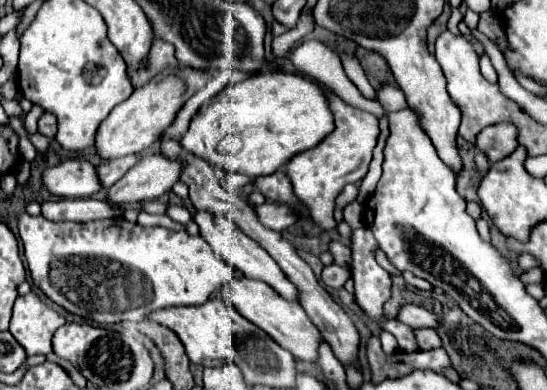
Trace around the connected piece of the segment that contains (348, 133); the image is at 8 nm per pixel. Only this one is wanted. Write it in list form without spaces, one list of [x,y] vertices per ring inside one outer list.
[[[327,91],[331,109],[335,113],[335,131],[327,135],[319,145],[313,149],[307,149],[303,153],[297,153],[289,163],[285,165],[285,173],[293,185],[293,191],[297,199],[309,209],[309,215],[315,225],[319,225],[323,231],[335,229],[337,223],[334,219],[335,199],[339,191],[343,191],[345,185],[357,183],[365,177],[369,163],[371,163],[371,153],[379,137],[379,123],[377,117],[351,107],[343,99],[339,99],[335,93]]]

